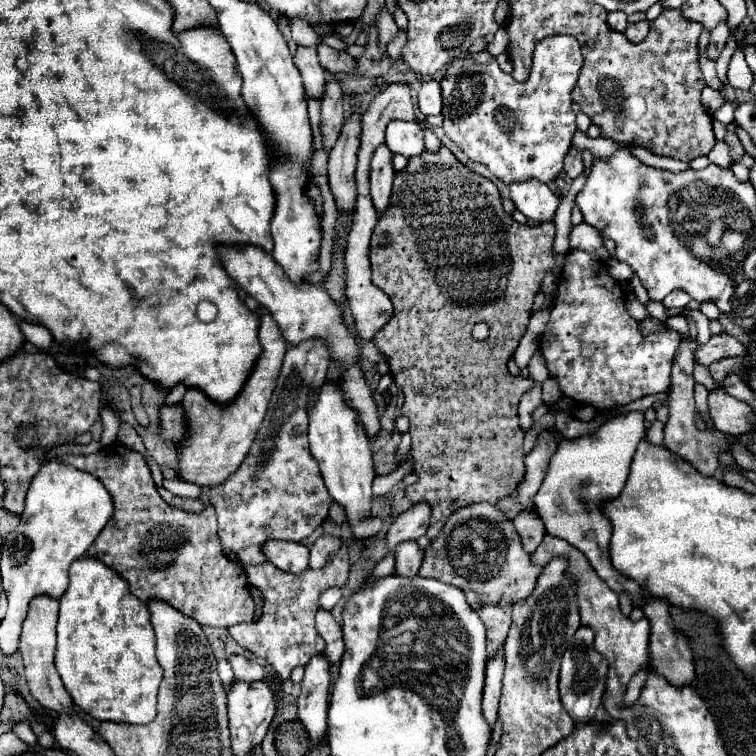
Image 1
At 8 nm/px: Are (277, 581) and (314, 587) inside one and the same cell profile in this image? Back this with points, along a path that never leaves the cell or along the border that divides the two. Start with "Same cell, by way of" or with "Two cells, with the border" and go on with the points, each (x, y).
Same cell, by way of (314, 584)

